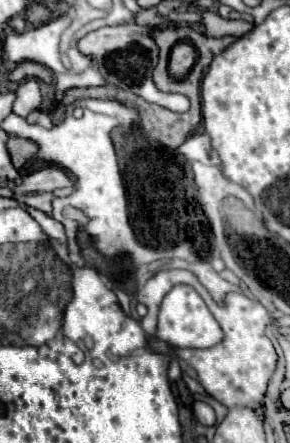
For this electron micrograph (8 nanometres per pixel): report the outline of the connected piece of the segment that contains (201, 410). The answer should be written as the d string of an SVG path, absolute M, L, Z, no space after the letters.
M195 402L193 404L193 412L195 412L195 416L197 416L197 420L203 424L203 426L213 426L215 422L215 412L213 412L213 408L209 406L209 404L205 404L205 402Z

